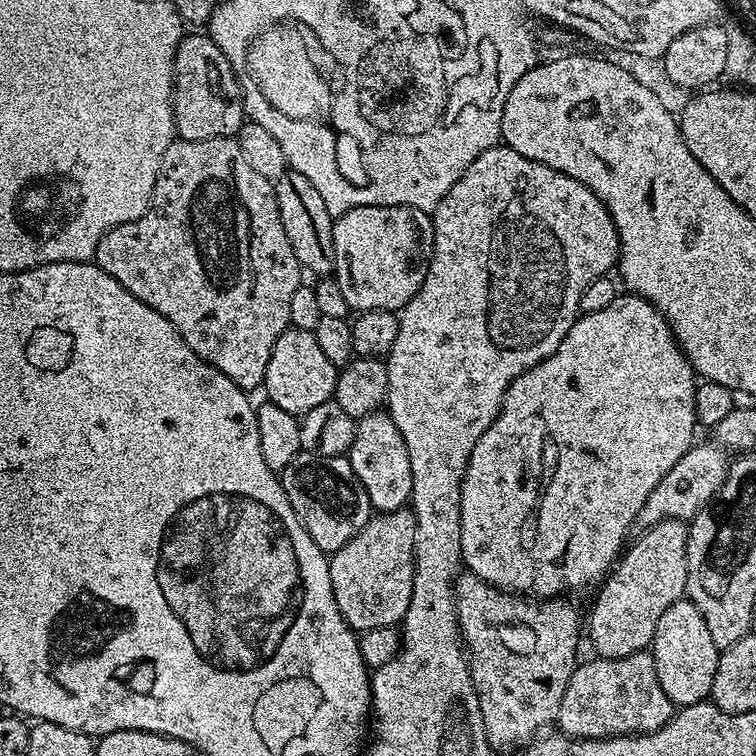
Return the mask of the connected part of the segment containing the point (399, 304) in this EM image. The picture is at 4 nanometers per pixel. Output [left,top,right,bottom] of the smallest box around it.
[334,204,432,314]

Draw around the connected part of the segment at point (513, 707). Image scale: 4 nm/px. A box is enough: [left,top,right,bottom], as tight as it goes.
[455,571,582,750]

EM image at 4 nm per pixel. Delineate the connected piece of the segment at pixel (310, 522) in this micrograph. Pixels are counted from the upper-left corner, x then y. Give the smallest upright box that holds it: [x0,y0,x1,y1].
[279,450,374,554]

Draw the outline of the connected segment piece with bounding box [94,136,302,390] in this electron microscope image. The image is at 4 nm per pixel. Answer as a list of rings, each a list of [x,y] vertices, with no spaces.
[[[223,136],[222,138],[206,138],[205,140],[173,139],[172,144],[162,154],[162,166],[158,170],[156,185],[152,191],[152,203],[148,211],[134,222],[126,222],[122,226],[114,226],[98,242],[98,250],[94,257],[96,263],[106,274],[113,276],[118,283],[134,298],[146,302],[162,318],[166,318],[182,334],[186,346],[194,350],[206,363],[213,364],[230,382],[234,382],[239,388],[245,390],[259,389],[266,378],[266,365],[270,362],[270,353],[274,351],[274,342],[287,328],[290,327],[290,301],[294,290],[302,283],[302,269],[298,258],[294,254],[294,246],[290,246],[290,238],[286,238],[286,230],[282,230],[282,214],[278,214],[278,202],[273,181],[267,180],[250,162],[246,162],[246,154],[242,154],[242,146],[239,139]]]

